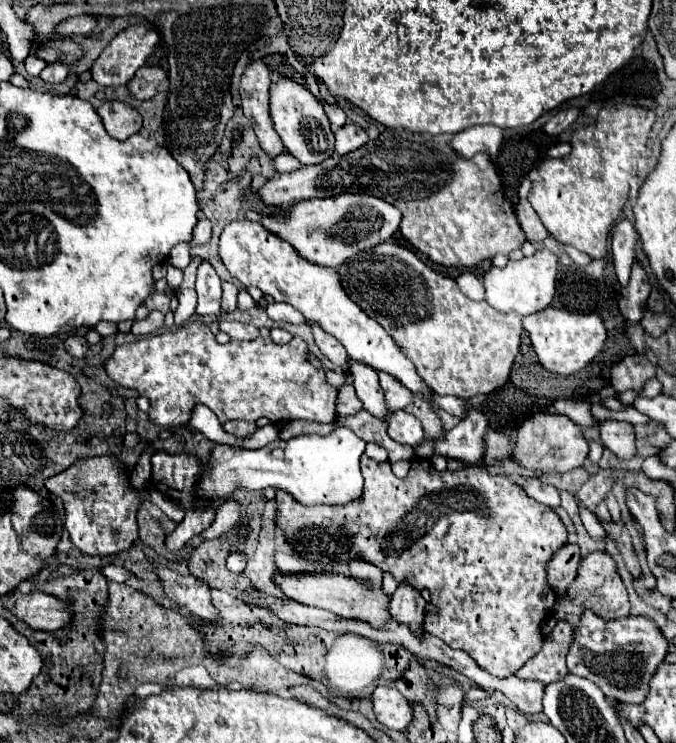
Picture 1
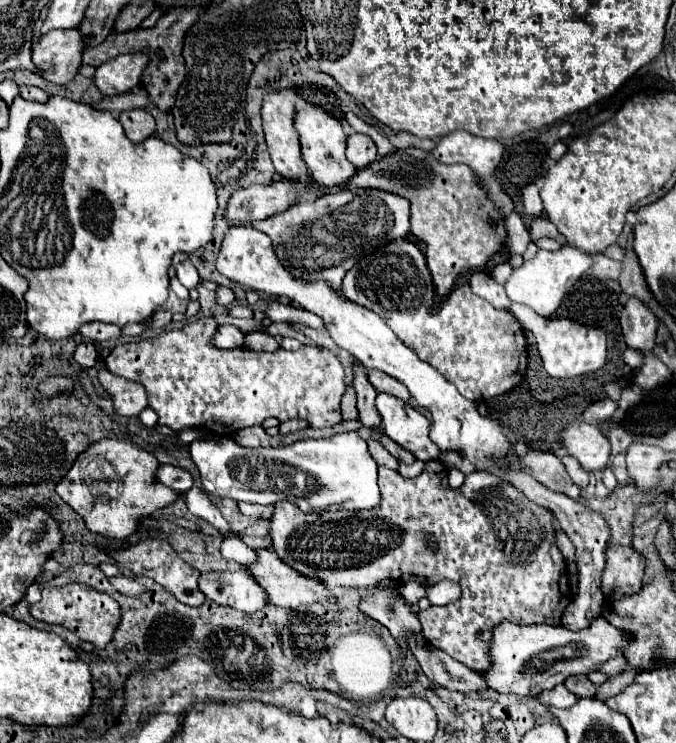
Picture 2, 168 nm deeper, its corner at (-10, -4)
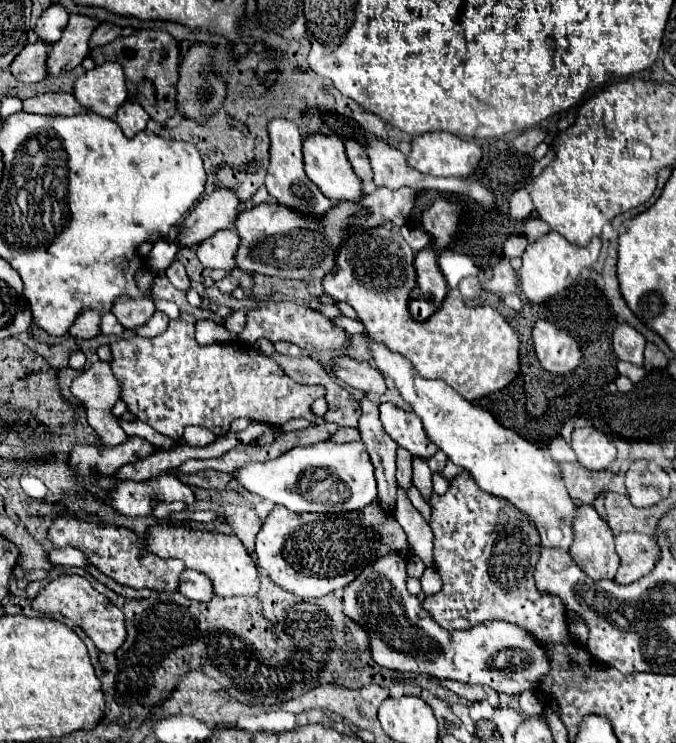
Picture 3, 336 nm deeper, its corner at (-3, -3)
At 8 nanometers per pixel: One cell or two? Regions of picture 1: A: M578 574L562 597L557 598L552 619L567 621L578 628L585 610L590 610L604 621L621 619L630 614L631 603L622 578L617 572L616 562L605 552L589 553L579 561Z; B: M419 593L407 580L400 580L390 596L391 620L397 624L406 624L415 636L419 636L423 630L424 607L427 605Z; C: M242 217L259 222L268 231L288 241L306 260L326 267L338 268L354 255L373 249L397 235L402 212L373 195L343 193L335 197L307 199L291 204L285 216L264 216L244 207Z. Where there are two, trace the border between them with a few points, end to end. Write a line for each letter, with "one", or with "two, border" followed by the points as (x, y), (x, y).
A: one
B: one
C: one

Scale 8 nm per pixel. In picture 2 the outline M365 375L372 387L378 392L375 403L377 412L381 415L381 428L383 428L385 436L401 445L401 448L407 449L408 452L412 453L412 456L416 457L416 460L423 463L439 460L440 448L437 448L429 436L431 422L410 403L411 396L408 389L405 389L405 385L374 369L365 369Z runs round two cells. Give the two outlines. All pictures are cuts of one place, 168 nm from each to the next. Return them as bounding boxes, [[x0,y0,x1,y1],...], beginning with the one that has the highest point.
[[365,369,411,402],[375,392,440,463]]

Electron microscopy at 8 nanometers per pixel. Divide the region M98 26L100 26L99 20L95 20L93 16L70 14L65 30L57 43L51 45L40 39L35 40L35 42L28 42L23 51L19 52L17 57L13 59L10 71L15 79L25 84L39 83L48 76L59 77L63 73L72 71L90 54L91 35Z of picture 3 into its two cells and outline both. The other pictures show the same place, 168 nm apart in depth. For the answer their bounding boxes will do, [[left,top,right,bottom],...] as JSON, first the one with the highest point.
[[47,14,100,77],[10,40,51,84]]

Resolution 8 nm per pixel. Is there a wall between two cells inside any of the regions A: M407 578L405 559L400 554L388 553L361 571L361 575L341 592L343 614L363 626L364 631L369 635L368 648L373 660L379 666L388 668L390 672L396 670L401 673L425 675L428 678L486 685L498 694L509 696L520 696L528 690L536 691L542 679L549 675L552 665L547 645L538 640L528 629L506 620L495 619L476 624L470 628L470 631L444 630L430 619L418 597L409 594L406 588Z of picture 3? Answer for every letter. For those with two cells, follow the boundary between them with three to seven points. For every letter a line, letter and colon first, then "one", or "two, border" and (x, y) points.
A: one

